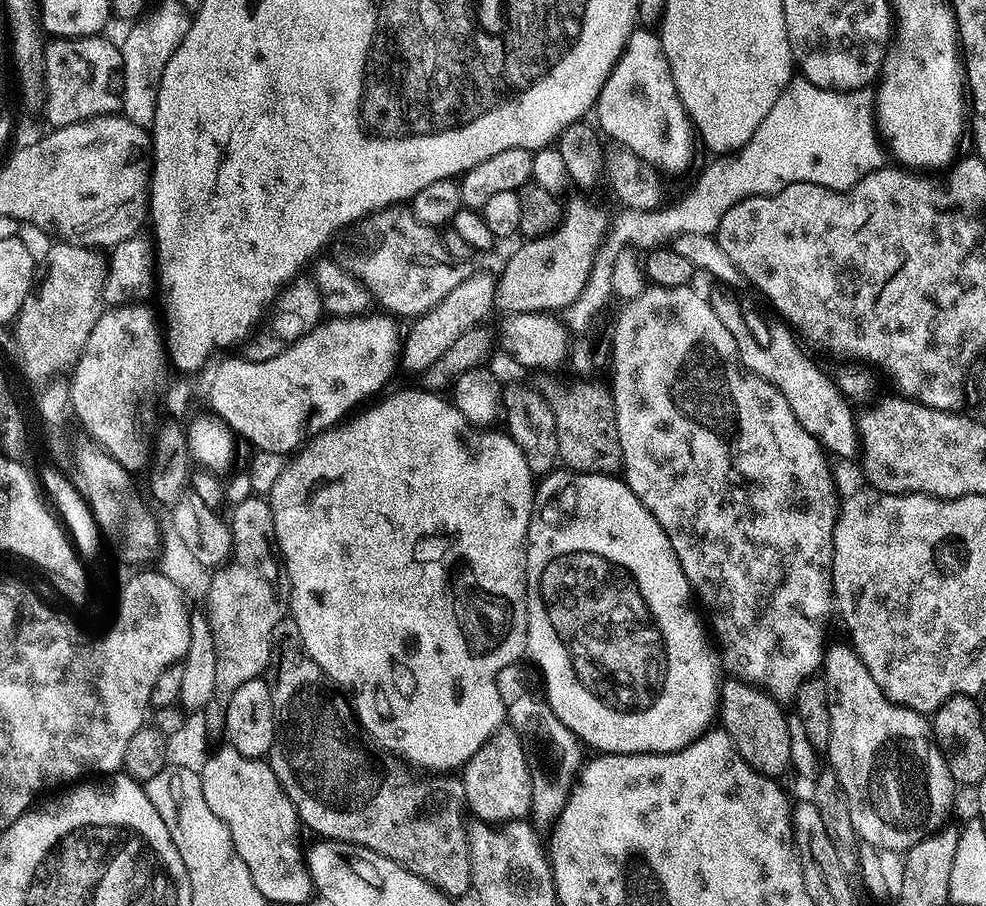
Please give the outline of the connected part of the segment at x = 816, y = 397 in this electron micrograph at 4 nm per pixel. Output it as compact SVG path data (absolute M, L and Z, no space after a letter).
M724 304L719 305L718 311L724 319L726 330L730 330L730 334L736 340L740 351L740 363L749 372L770 382L770 386L780 391L782 398L790 402L790 410L794 410L794 418L798 418L802 430L806 430L806 434L814 437L825 453L833 457L836 455L848 460L855 452L857 455L862 448L862 439L857 413L855 411L852 413L853 405L837 387L837 381L832 376L828 377L804 357L790 334L791 329L785 323L779 322L780 324L773 326L772 337L769 338L768 344L763 344L756 337L755 330L748 328L743 314L738 309Z

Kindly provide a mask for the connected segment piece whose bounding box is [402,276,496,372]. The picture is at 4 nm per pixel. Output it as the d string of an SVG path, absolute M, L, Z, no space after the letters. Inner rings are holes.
M476 276L456 286L436 307L411 321L412 329L402 340L402 368L408 372L424 372L434 367L452 347L460 344L462 334L485 323L484 319L488 311L493 311L495 302L496 280L493 277Z

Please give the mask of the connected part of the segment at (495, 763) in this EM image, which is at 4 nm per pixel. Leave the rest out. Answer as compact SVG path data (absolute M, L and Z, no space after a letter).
M512 726L501 727L462 770L464 792L473 814L480 819L478 821L489 826L508 826L512 821L523 821L533 811L533 773L525 738Z

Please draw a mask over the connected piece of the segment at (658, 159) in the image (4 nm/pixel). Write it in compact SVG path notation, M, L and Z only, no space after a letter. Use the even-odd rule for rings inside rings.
M637 27L630 34L624 53L620 55L614 70L602 86L600 97L596 100L594 116L597 116L595 119L598 121L598 127L605 137L613 136L612 140L617 145L628 148L645 163L652 162L672 170L680 170L692 160L692 140L694 144L692 121L689 120L688 112L682 106L680 95L674 86L674 78L660 37L647 27Z

